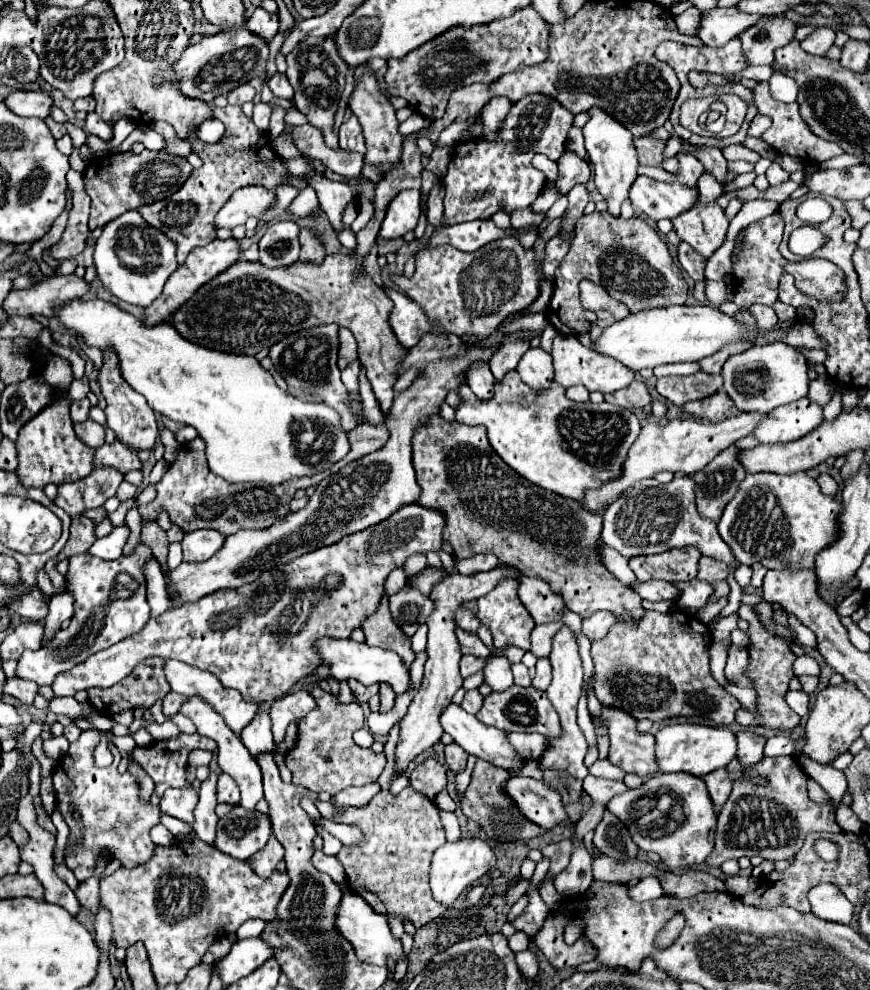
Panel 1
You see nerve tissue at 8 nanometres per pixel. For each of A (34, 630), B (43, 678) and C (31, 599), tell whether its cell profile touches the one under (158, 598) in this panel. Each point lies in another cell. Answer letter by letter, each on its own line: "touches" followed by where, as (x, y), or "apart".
A: apart
B: touches (145, 586)
C: apart

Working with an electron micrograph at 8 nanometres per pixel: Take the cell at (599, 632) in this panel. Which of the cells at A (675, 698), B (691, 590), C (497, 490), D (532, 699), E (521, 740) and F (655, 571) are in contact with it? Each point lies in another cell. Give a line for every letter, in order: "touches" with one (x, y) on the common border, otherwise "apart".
A: touches (606, 635)
B: apart
C: touches (602, 610)
D: apart
E: apart
F: apart

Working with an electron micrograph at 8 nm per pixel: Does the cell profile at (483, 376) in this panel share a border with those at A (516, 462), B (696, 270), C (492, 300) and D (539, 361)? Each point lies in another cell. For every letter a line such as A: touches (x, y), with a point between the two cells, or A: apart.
A: touches (477, 396)
B: apart
C: apart
D: apart

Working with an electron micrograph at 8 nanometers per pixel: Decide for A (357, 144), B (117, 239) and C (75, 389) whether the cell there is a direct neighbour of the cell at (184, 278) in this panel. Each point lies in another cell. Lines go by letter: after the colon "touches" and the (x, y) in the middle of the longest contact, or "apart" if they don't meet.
A: apart
B: touches (163, 287)
C: apart

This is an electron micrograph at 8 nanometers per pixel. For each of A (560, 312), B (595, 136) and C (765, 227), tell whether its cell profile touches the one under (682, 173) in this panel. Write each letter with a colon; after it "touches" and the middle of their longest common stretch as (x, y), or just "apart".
A: touches (645, 218)
B: touches (630, 187)
C: apart

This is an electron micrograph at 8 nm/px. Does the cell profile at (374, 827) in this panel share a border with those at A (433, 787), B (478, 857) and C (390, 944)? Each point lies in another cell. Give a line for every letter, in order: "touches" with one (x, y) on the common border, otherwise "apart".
A: touches (421, 794)
B: touches (429, 880)
C: touches (369, 904)

